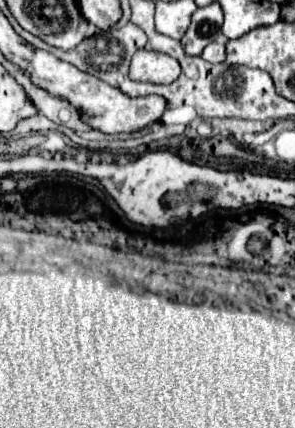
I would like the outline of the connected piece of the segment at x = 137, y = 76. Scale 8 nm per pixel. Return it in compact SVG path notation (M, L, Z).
M139 49L129 67L129 77L133 81L145 81L145 83L173 83L181 73L179 61L159 53L159 51L147 51Z

